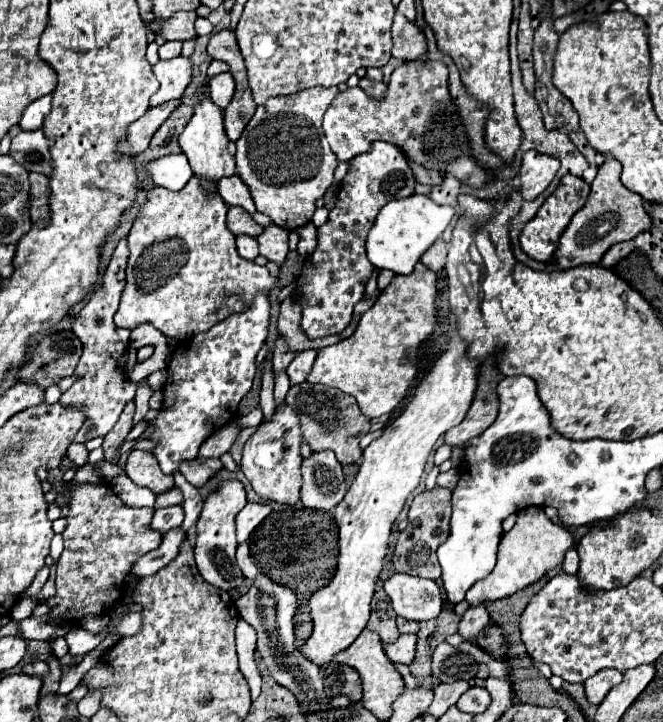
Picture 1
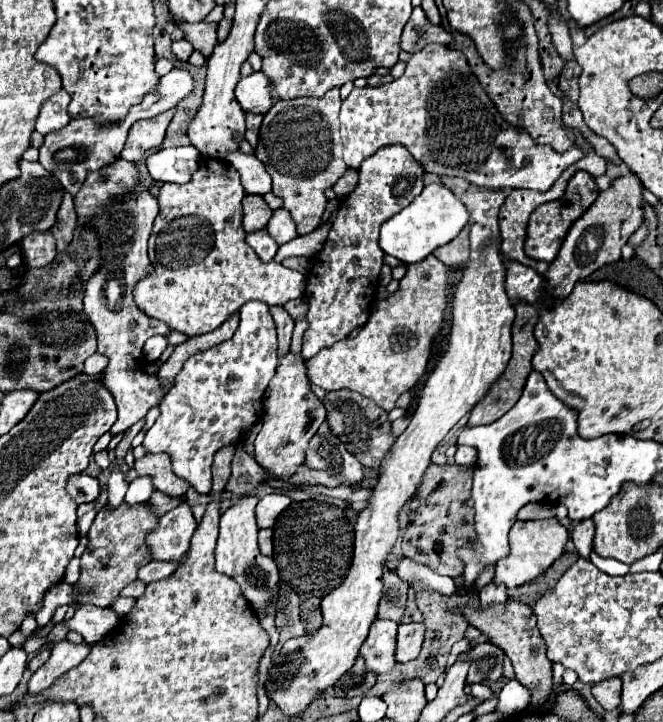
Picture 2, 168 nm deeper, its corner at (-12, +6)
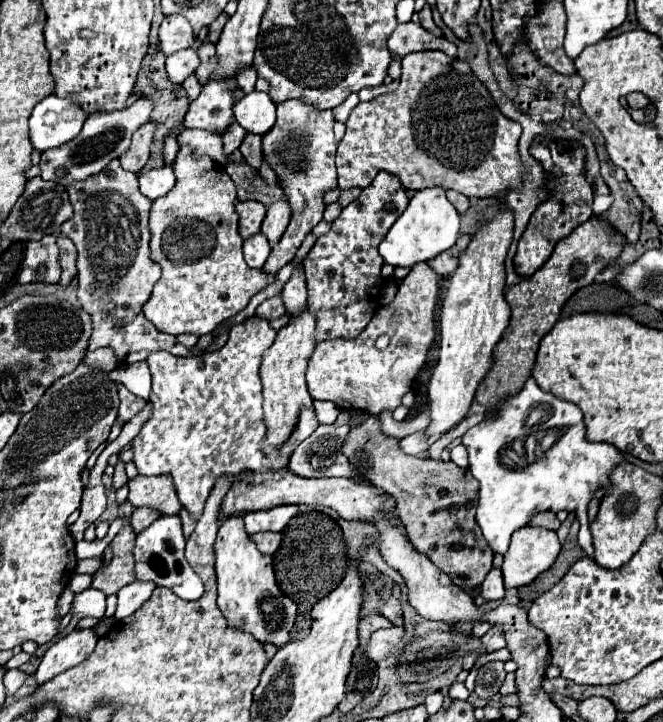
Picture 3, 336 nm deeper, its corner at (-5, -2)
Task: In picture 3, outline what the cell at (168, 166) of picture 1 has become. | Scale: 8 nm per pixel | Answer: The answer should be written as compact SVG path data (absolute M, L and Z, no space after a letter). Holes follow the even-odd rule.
M165 164L161 168L151 168L143 176L139 176L139 188L151 200L165 196L169 188L173 188L173 184L175 184L175 174L171 164Z

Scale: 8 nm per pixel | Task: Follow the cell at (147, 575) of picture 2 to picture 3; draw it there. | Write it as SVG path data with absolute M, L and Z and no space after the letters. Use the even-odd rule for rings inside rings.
M135 580L131 584L127 584L125 588L119 590L117 598L117 612L115 612L115 618L117 620L123 620L127 616L131 616L137 608L141 608L141 604L145 600L151 598L151 592L155 590L155 584L153 582L143 582L143 580Z

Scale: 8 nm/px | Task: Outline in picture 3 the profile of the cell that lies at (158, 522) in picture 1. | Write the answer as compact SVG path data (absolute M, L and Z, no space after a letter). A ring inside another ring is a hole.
M159 516L147 530L137 534L137 544L133 548L135 574L139 580L153 580L157 586L173 590L183 600L199 600L203 594L203 582L187 564L185 556L185 536L181 530L179 516Z

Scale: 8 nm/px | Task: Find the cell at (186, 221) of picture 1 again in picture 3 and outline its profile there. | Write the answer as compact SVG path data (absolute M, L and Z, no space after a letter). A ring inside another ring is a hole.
M183 148L177 152L177 158L173 162L177 184L175 188L153 200L151 216L149 216L149 230L151 230L151 260L157 262L163 270L161 280L155 284L151 298L143 306L143 314L149 322L157 326L157 330L165 334L195 334L203 336L213 332L223 320L235 316L239 310L247 306L247 302L273 284L277 278L273 274L267 274L265 270L253 270L245 264L243 252L241 252L241 236L237 230L237 212L235 212L235 184L225 172L223 166L213 162L211 158L193 158L189 148Z

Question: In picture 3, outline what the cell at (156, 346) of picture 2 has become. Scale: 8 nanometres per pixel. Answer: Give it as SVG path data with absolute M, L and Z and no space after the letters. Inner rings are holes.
M251 316L229 330L229 340L223 348L199 356L173 356L171 352L151 352L147 364L153 376L153 414L141 432L133 438L133 462L143 476L171 474L179 502L199 518L203 504L221 474L237 476L243 470L279 470L289 464L289 458L299 442L303 442L317 426L315 410L303 410L289 448L273 458L259 452L265 436L261 408L261 378L259 366L263 352L273 344L277 330L265 318Z

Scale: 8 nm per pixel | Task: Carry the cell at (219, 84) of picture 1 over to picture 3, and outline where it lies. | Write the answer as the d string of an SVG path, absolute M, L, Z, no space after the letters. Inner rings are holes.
M249 92L233 104L235 120L253 134L265 134L275 124L275 104L267 92Z

